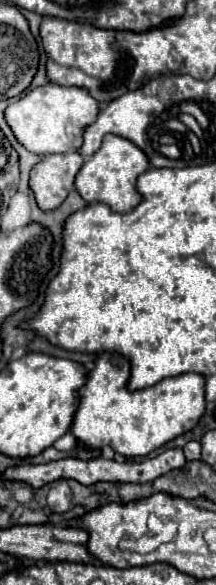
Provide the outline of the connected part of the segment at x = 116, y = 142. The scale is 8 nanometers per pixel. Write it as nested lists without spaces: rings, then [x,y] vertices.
[[[106,135],[102,147],[82,165],[78,177],[76,177],[76,191],[82,195],[88,203],[106,203],[116,213],[128,213],[132,211],[142,195],[136,189],[136,179],[150,167],[148,157],[134,145],[132,141],[126,141],[118,135]]]

